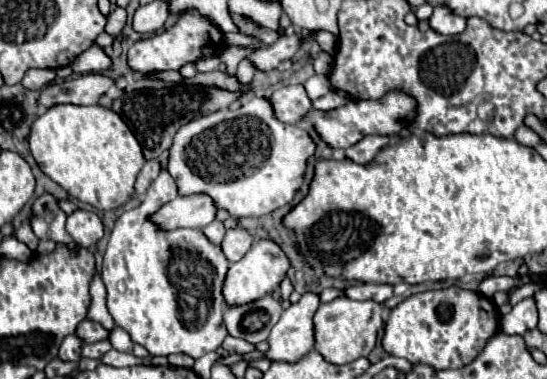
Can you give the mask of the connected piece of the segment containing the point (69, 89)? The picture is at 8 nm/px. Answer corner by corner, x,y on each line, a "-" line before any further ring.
100,73
80,75
76,79
66,79
62,85
48,85
40,91
38,105
54,107
60,103
72,105
96,105
100,95
104,95
112,87
112,79

